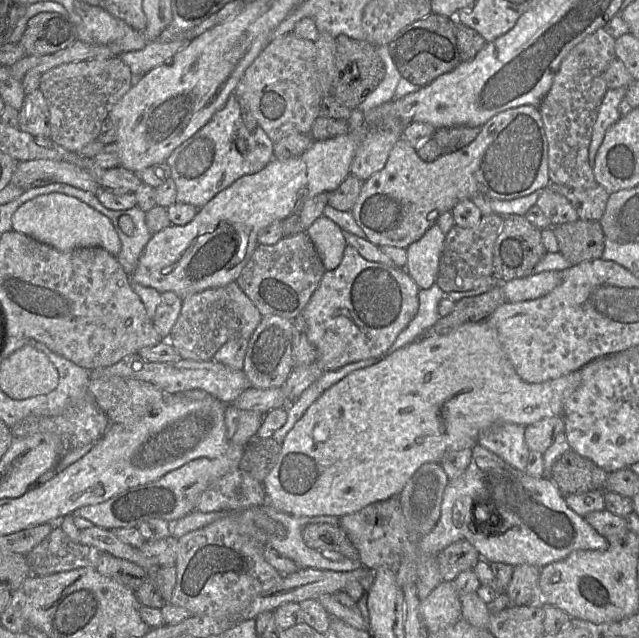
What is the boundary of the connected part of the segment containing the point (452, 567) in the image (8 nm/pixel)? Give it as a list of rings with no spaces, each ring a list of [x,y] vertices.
[[[467,540],[450,544],[438,554],[443,581],[454,581],[461,572],[474,569],[480,558],[477,549]]]

